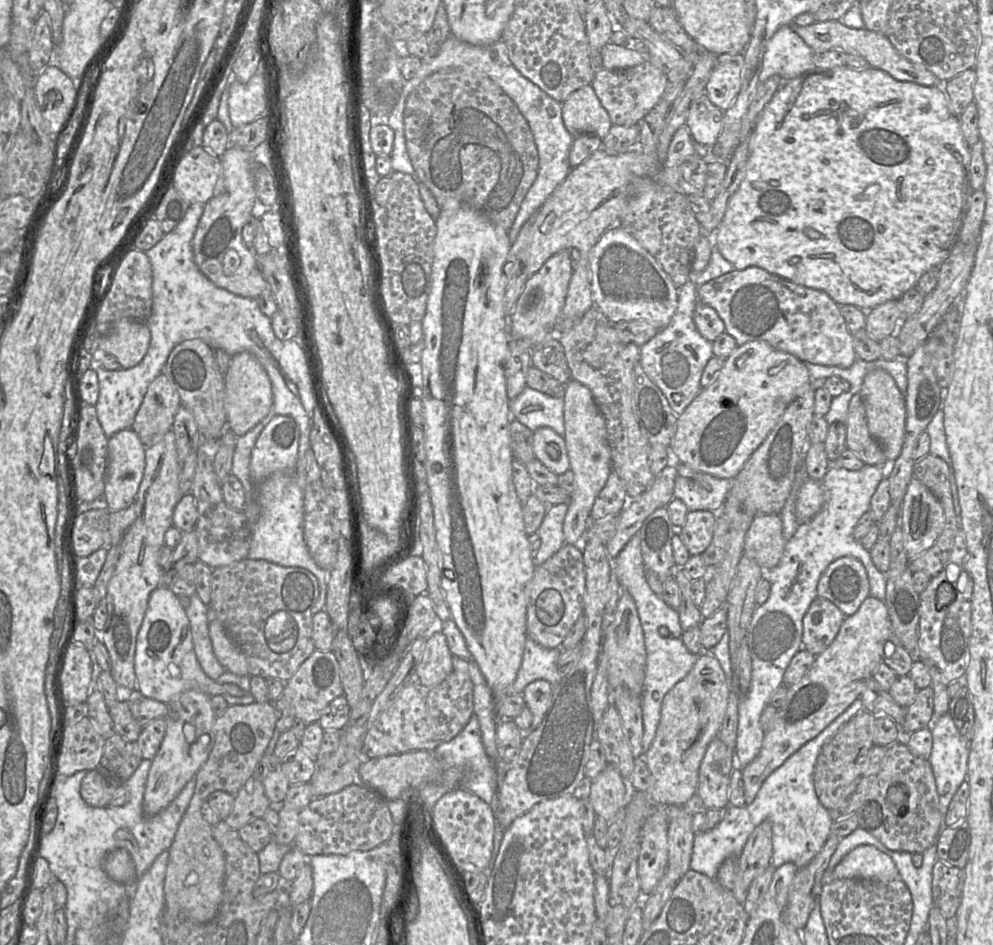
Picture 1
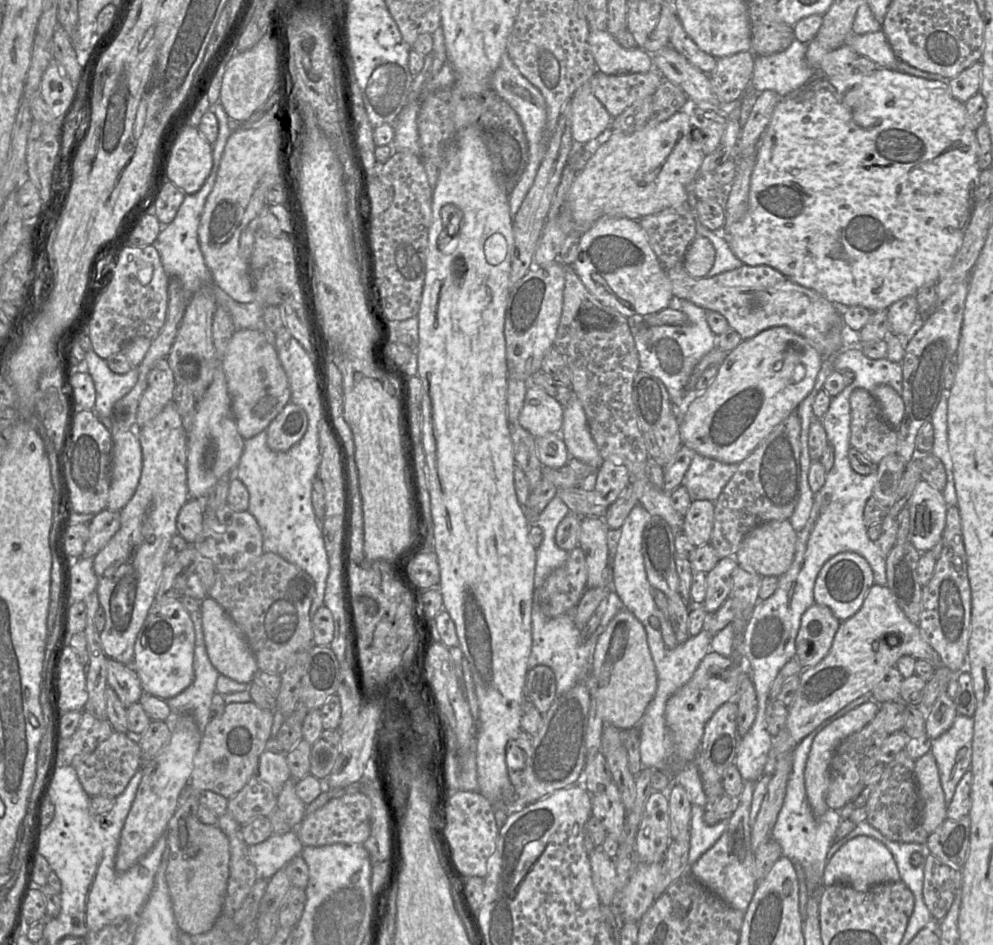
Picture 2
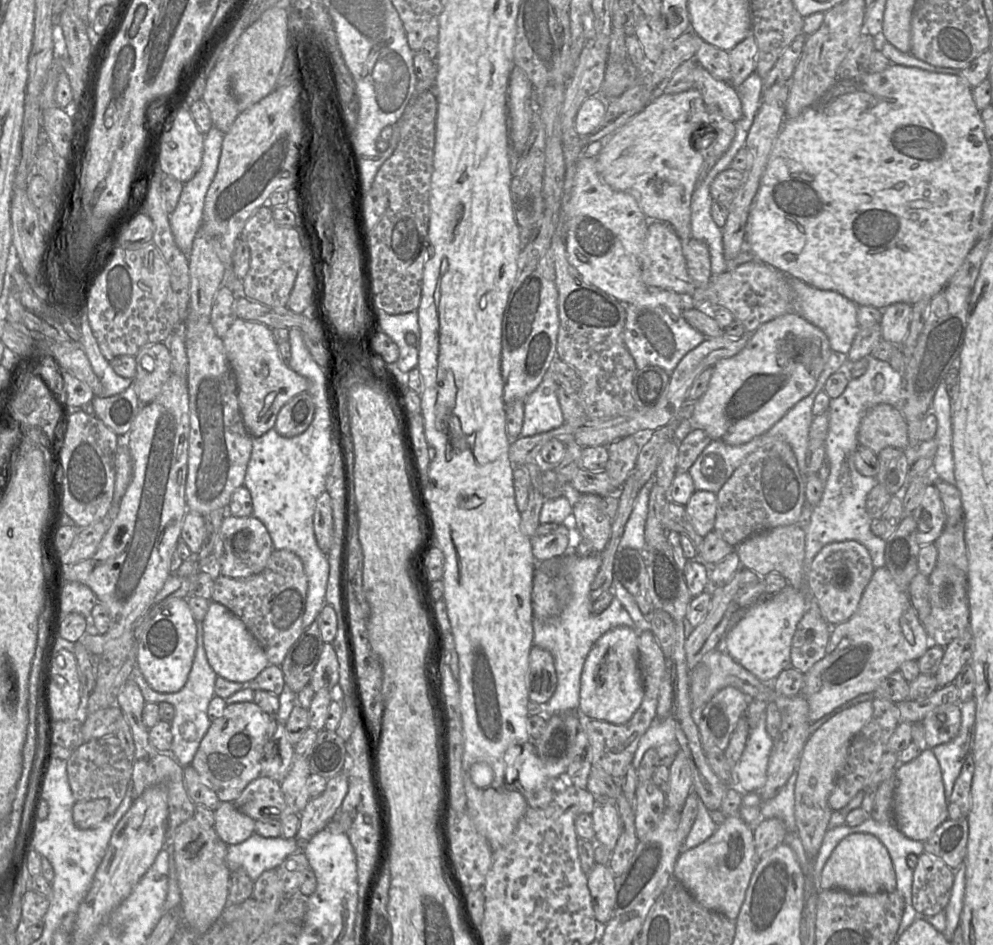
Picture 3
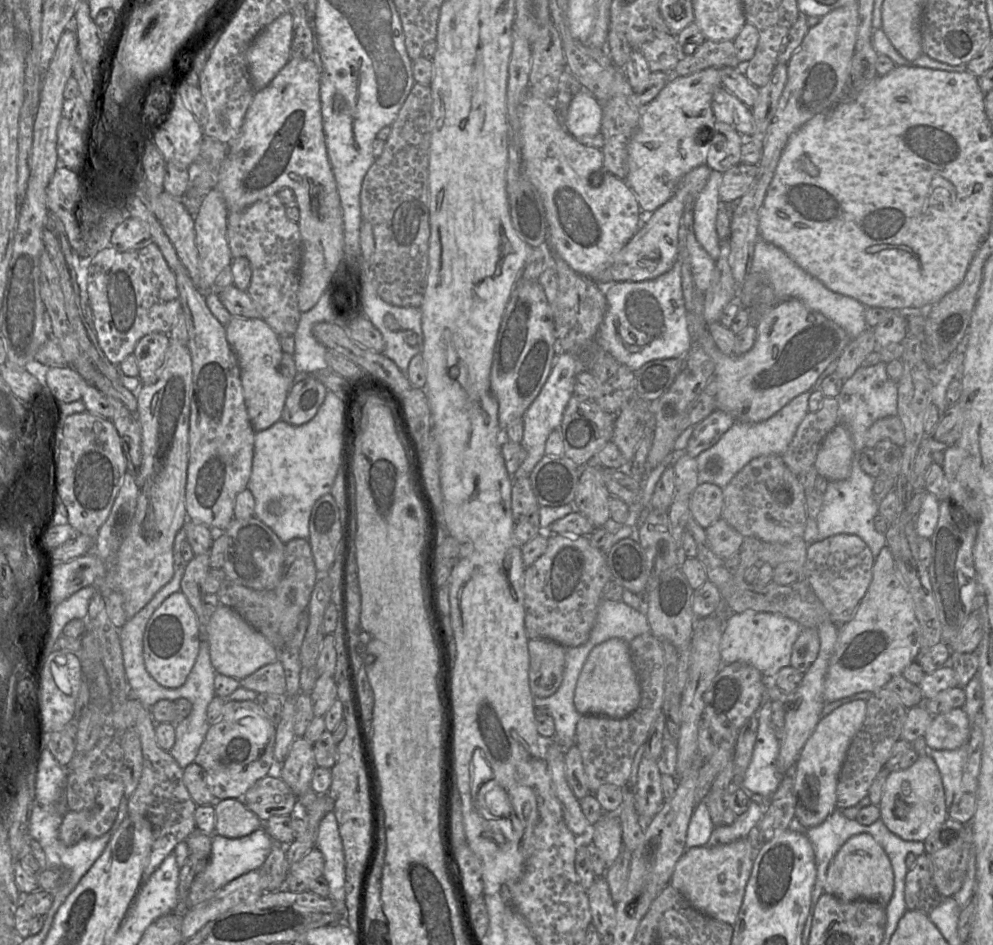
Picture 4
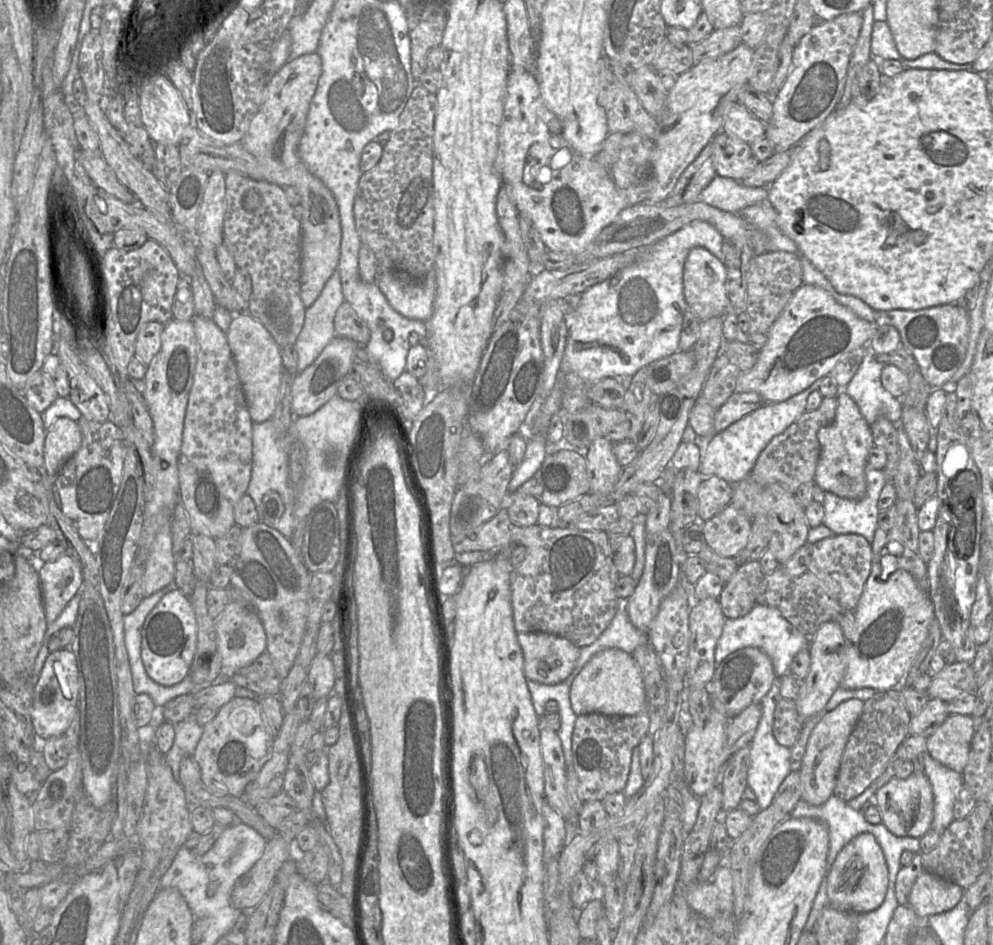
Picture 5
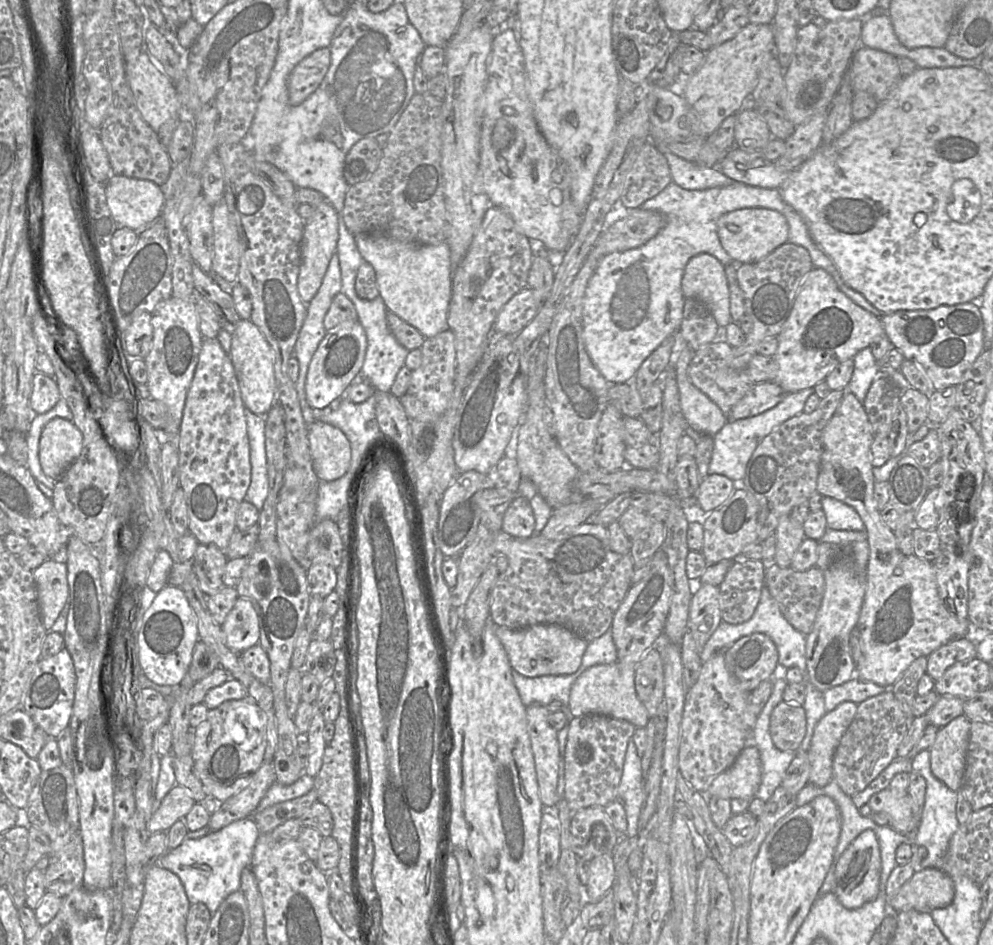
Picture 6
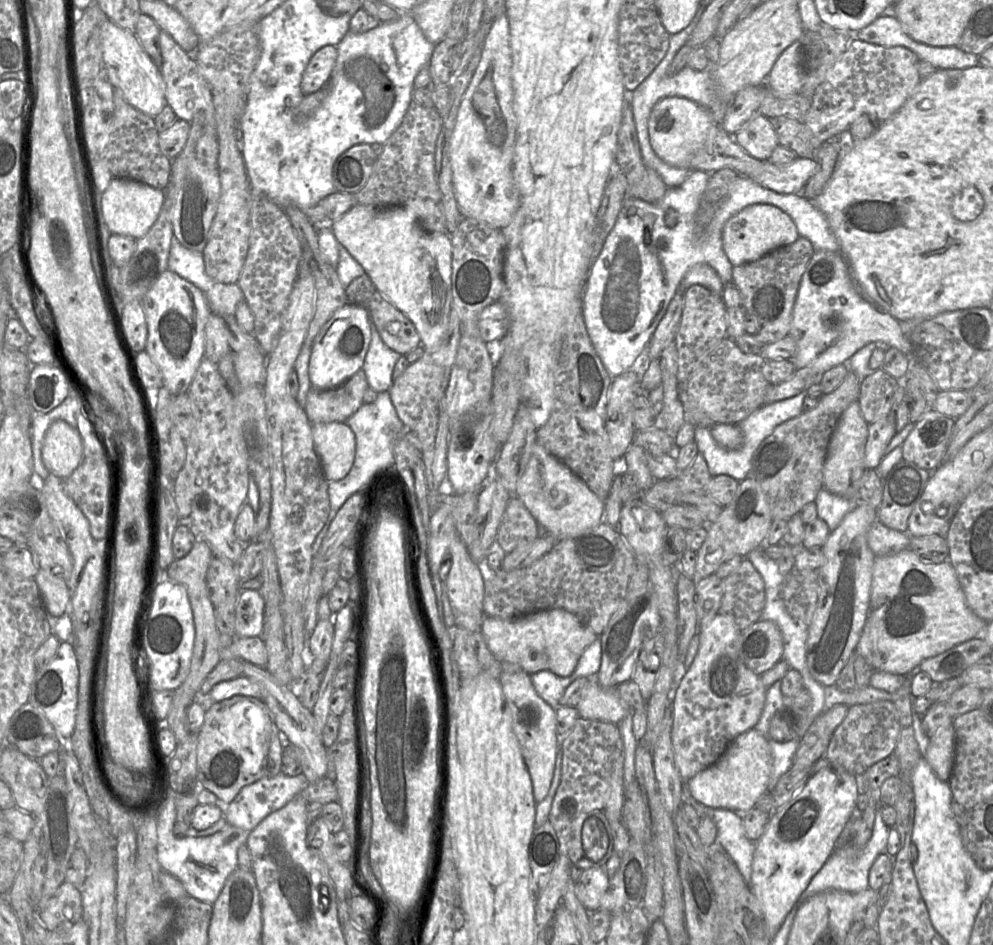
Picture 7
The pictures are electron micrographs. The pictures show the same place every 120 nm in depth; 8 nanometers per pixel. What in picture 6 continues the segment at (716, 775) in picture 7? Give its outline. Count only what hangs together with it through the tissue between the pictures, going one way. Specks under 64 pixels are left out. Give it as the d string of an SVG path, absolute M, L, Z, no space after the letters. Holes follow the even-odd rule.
M751 742L738 755L734 763L716 776L707 789L707 798L752 799L762 779L761 758L758 748Z

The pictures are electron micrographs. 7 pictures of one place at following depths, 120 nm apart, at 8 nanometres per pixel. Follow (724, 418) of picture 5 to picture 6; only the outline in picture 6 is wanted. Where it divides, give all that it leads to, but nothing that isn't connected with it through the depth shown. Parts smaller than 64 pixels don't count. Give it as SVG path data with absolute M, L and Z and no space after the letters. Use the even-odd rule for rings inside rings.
M776 382L756 383L730 410L727 421L761 414L776 406L788 393Z

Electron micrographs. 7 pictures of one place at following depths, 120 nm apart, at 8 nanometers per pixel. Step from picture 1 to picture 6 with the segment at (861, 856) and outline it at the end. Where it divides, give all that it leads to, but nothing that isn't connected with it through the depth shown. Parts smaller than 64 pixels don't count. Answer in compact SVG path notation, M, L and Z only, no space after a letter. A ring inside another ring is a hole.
M871 829L860 833L846 848L835 868L833 893L848 909L857 909L875 899L879 893L881 856L877 836Z

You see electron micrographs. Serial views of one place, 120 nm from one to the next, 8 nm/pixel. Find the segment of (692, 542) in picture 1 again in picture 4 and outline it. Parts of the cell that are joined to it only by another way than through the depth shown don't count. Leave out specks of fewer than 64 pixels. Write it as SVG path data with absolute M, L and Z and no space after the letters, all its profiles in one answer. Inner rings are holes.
M699 482L689 499L689 510L694 520L704 529L721 518L723 488Z

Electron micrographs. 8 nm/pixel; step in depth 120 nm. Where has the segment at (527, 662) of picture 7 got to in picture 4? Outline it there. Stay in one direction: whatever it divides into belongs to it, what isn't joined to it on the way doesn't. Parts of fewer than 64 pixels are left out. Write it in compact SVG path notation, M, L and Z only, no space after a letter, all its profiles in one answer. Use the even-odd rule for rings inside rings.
M529 639L529 687L533 696L546 698L561 685L565 647L548 639Z

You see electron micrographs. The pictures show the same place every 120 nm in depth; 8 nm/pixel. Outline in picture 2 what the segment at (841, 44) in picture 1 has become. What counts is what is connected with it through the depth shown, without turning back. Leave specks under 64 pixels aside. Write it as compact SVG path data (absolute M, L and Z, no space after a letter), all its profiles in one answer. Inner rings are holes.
M882 30L866 34L851 33L845 40L858 55L864 55L876 62L878 67L895 69L897 60L888 39Z

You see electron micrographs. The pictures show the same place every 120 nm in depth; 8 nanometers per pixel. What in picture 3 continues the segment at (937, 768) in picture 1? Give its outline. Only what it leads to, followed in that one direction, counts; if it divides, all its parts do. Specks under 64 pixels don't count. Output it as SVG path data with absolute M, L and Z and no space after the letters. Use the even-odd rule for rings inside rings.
M975 699L961 703L960 710L962 720L957 736L948 743L932 748L940 765L947 804L964 761L973 750L976 731L977 705Z

